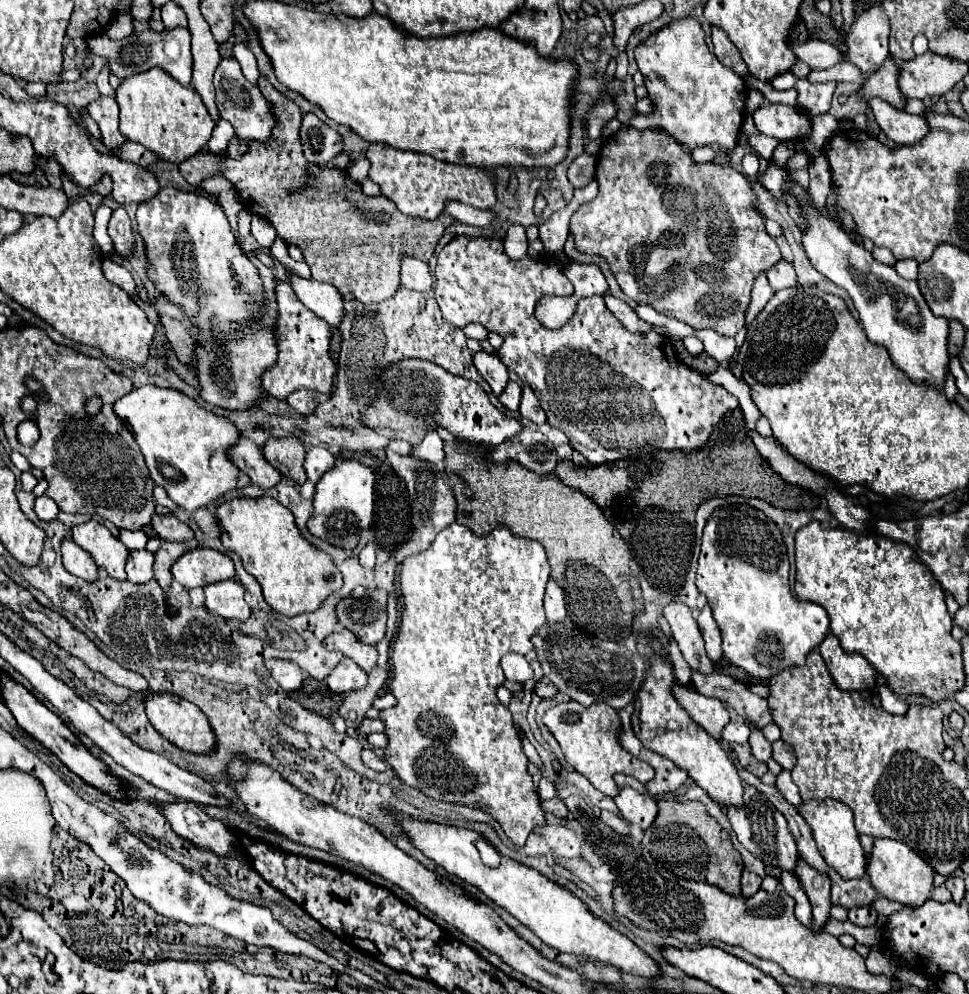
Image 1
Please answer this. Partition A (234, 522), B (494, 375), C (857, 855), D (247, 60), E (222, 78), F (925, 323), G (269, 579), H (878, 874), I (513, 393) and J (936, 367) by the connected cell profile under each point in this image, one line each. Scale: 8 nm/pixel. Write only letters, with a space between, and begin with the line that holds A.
A G
B
C
D
E
F J
H
I

